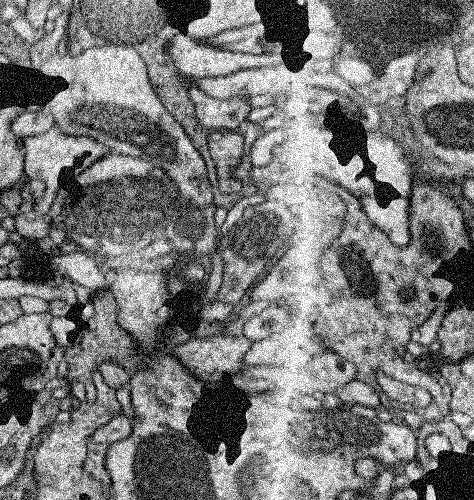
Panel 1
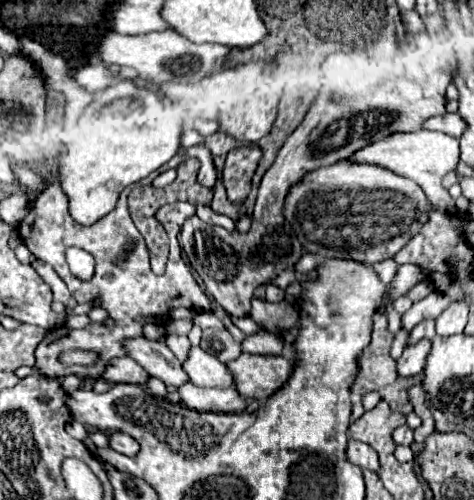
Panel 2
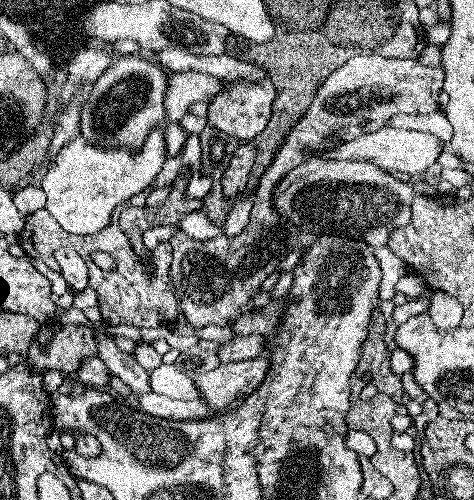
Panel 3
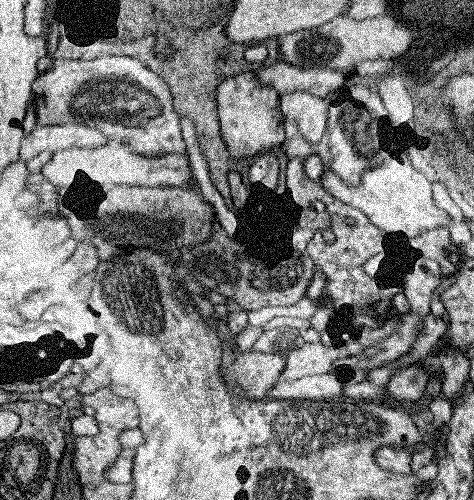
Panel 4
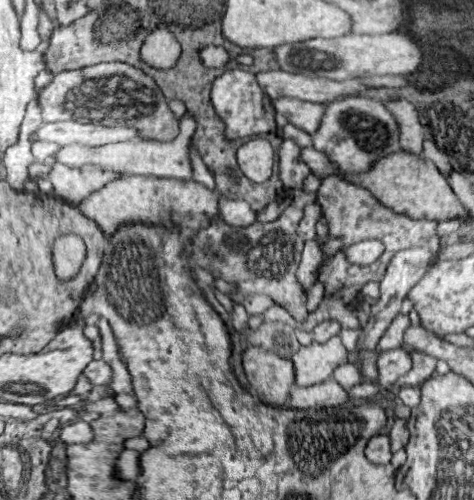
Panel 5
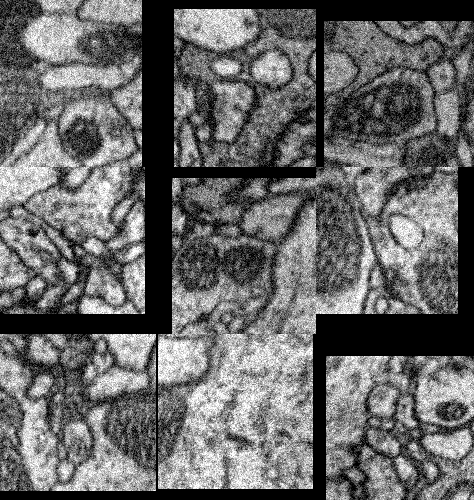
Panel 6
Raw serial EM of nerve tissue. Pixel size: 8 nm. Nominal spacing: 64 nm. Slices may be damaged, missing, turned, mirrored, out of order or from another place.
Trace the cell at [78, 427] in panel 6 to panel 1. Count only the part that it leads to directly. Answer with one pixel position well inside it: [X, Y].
[367, 469]

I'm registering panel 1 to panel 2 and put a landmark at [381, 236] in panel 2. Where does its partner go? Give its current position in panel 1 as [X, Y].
[101, 231]

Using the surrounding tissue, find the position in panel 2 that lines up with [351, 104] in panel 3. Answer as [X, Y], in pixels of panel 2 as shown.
[355, 98]

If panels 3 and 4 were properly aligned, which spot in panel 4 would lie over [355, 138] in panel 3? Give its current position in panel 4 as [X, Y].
[121, 153]

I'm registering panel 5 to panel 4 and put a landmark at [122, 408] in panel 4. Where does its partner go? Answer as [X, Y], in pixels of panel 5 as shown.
[124, 412]

